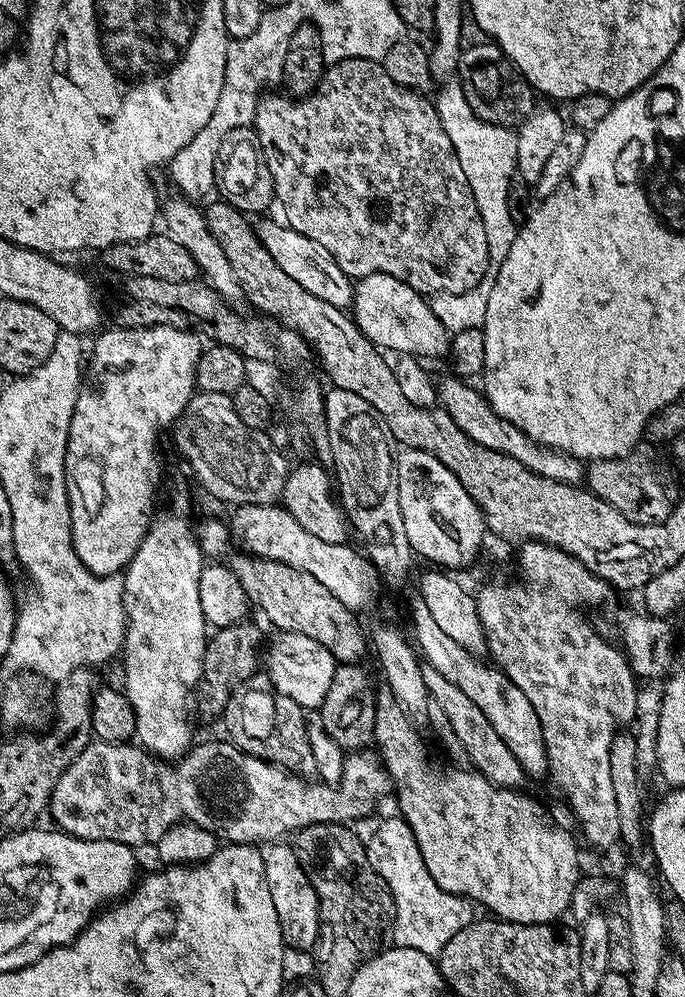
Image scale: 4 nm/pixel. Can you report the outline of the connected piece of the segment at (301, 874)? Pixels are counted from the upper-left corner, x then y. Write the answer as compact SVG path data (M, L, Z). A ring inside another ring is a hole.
M272 842L267 845L264 852L266 882L270 890L270 898L274 898L274 910L278 914L278 922L285 945L300 951L309 951L315 949L316 939L320 937L318 894L298 862L295 847L291 843L284 843Z

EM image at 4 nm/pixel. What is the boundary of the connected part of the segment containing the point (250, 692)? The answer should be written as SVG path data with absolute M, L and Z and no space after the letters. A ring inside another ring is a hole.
M257 674L237 686L230 702L224 707L222 724L228 727L227 739L246 754L257 756L260 760L267 760L269 764L275 764L276 767L294 776L312 778L317 775L318 769L308 737L305 709L299 708L294 701L286 698L286 694L279 692L272 685L272 679L267 674Z

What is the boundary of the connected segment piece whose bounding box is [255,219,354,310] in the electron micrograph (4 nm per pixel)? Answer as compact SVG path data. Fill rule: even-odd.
M264 220L261 224L255 225L256 237L260 239L262 246L266 246L266 250L270 250L270 258L274 258L279 268L287 276L294 278L294 282L298 282L302 290L310 290L314 298L322 298L322 302L330 302L330 306L338 306L345 310L351 309L353 281L328 253L326 246L318 246L318 242L306 238L306 234L289 228L287 223L277 220Z

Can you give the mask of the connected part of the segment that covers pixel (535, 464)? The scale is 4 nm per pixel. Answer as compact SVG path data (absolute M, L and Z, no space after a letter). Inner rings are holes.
M448 374L436 384L436 395L439 407L454 418L458 430L462 430L474 442L486 446L492 450L498 450L502 454L510 454L510 458L518 458L522 466L526 466L534 474L542 474L542 478L554 478L554 482L563 484L583 485L586 480L585 461L577 456L571 456L565 452L559 452L556 448L547 448L544 444L534 442L518 426L506 422L488 404L488 398L479 387L471 388L471 383L465 382L455 374Z

